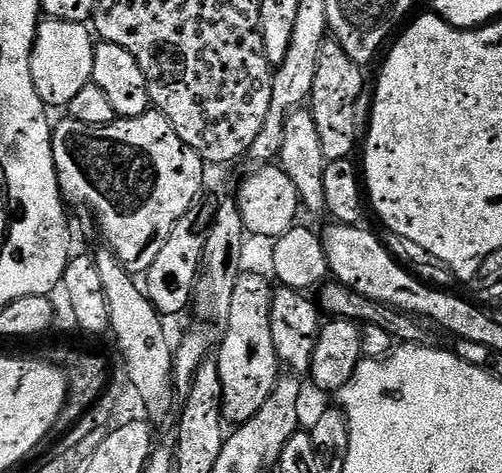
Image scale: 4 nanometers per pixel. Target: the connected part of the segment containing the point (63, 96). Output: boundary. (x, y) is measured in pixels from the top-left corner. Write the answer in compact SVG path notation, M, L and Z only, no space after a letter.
M42 18L37 25L37 36L31 53L31 77L35 81L35 93L45 102L46 108L53 107L68 108L83 85L93 81L93 48L95 46L95 35L86 24L72 23L71 21L59 21L58 19Z

